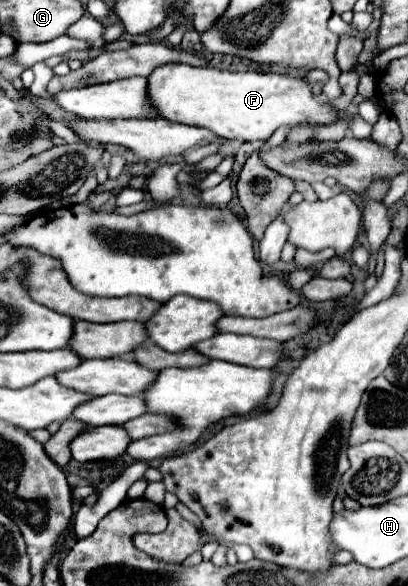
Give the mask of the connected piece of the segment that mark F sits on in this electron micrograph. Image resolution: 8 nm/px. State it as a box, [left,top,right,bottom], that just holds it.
[149,63,339,141]

